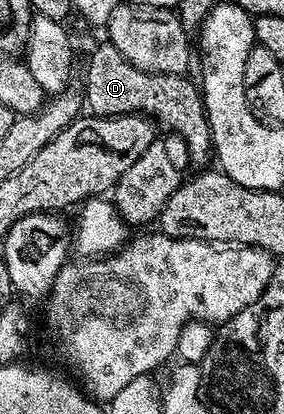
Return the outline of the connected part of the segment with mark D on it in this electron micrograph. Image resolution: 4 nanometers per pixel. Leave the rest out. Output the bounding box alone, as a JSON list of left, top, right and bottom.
[82,40,214,168]

